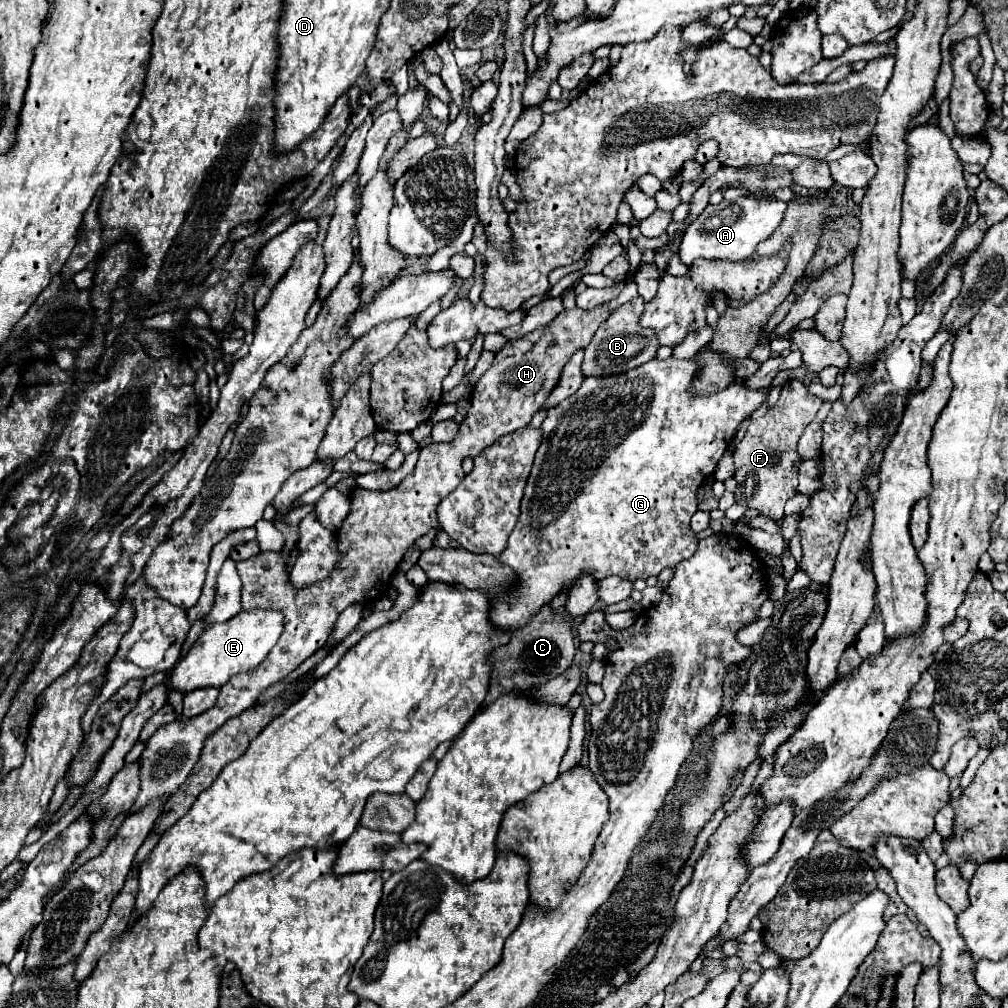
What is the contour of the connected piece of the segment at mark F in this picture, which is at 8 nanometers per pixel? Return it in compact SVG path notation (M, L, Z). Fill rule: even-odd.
M800 381L786 383L782 387L778 403L764 417L750 421L744 439L734 451L734 479L738 481L736 501L746 505L748 509L762 511L762 515L770 519L780 519L786 501L798 493L798 471L794 469L794 463L798 459L796 445L822 405L820 397L808 391L802 393L802 389L808 387Z

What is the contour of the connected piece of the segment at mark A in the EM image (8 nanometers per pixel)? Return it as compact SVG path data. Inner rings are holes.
M754 195L736 197L736 201L722 201L718 205L708 205L702 215L686 229L684 239L680 243L680 257L690 267L698 257L704 259L726 259L726 261L744 261L748 259L756 245L768 239L774 229L780 225L786 203L774 197L762 195L756 199Z

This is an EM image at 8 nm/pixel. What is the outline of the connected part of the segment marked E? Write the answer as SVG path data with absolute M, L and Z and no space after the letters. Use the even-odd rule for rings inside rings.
M274 609L240 611L226 623L208 627L200 639L190 647L188 655L174 667L170 687L188 693L202 687L222 687L232 675L244 673L260 665L284 631L284 615ZM260 637L260 639L258 639Z

